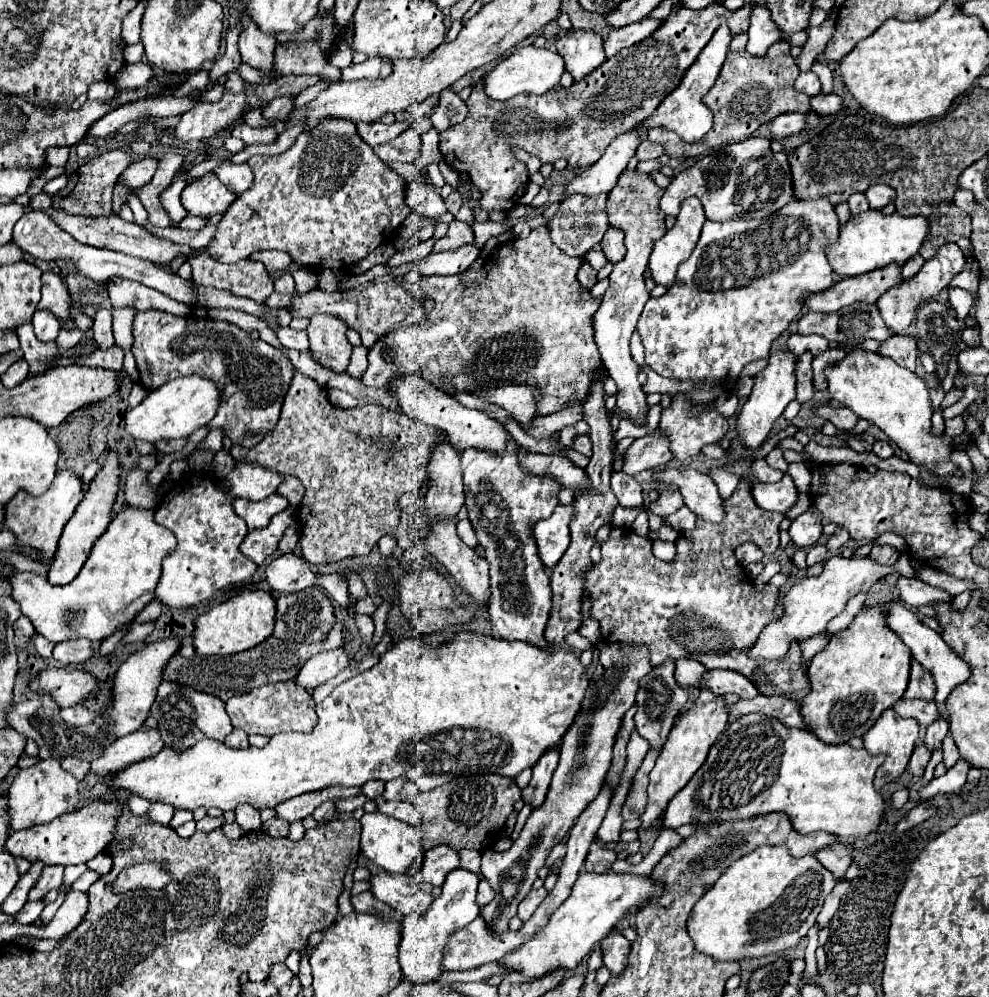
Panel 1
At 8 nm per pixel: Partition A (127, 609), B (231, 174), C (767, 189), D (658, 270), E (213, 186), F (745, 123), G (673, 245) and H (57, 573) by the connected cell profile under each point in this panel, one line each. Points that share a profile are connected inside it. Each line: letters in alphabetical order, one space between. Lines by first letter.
A
B
C
D G
E
F
H

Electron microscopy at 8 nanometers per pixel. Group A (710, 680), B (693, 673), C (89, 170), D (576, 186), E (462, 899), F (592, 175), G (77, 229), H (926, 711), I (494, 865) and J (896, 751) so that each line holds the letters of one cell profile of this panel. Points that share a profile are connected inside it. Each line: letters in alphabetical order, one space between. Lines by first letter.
A
B
C
D F
E
G
H
I
J

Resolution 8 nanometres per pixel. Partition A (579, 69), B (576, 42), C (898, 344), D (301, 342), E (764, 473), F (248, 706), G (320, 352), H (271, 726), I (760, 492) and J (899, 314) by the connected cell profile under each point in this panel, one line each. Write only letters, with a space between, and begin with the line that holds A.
A B
C
D
E
F H
G
I
J

